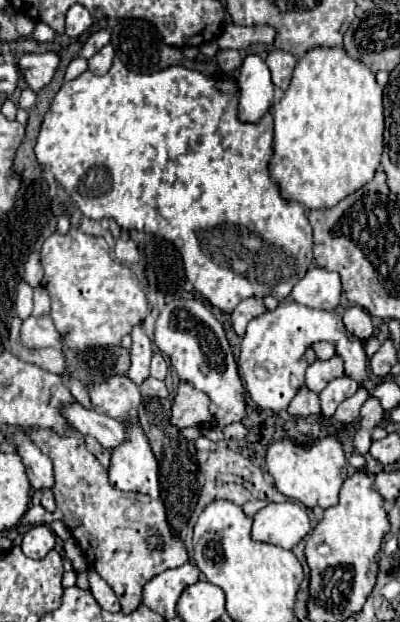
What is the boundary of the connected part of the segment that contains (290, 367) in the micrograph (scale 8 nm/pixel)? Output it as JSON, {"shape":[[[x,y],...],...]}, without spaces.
{"shape":[[[281,300],[275,310],[265,310],[247,324],[247,332],[241,340],[239,374],[241,380],[245,382],[251,400],[257,406],[273,412],[285,410],[289,406],[297,390],[305,384],[305,370],[309,366],[305,360],[305,350],[322,339],[335,342],[337,354],[345,360],[345,374],[349,378],[353,378],[367,392],[375,390],[375,382],[371,374],[367,374],[367,356],[363,344],[345,330],[343,312],[345,306],[341,304],[335,310],[327,312],[327,310],[311,310],[291,300]]]}

